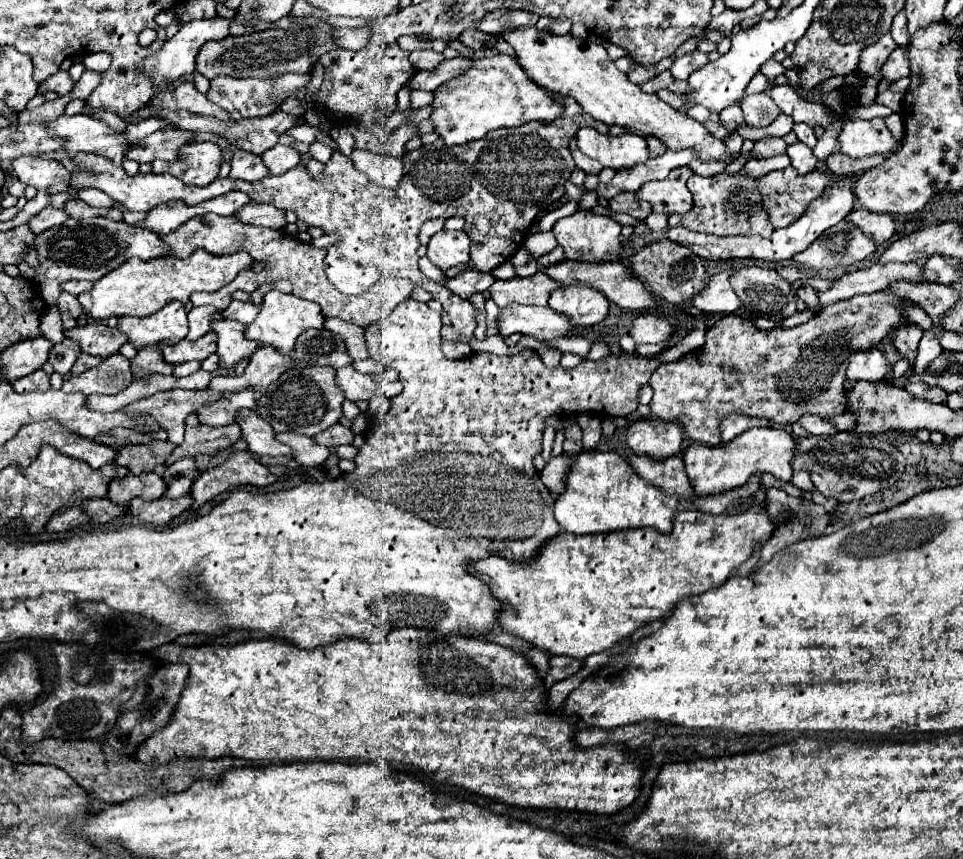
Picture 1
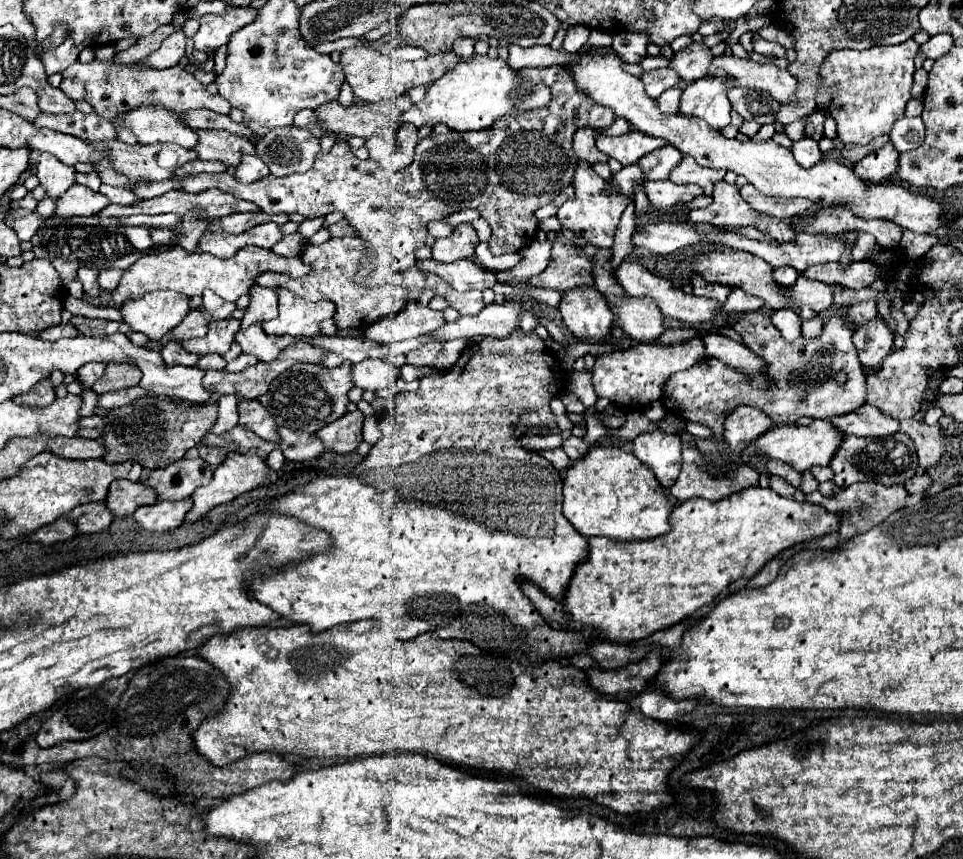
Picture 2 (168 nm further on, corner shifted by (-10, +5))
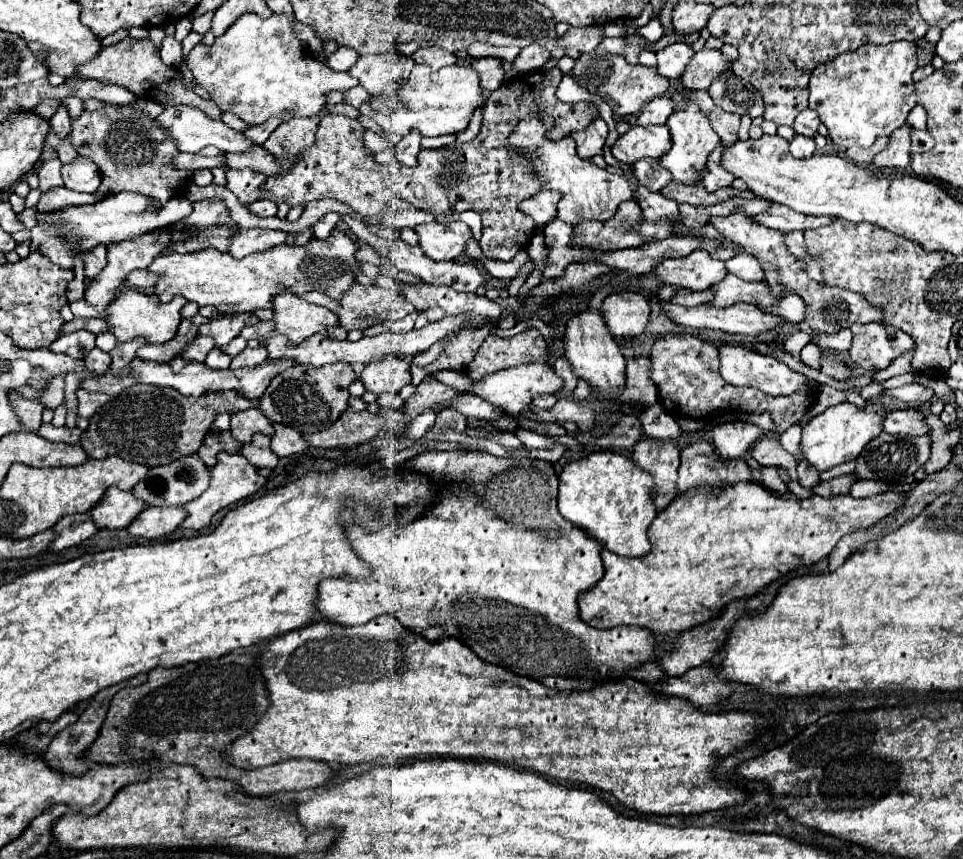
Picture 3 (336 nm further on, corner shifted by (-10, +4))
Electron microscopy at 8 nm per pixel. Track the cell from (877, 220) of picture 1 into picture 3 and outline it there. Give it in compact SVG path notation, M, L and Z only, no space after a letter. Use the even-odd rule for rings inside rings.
M771 205L767 211L759 213L753 217L759 225L777 229L777 231L805 231L805 229L817 229L821 225L831 223L829 217L815 217L815 215L805 215L799 211L793 211L791 207L785 205Z

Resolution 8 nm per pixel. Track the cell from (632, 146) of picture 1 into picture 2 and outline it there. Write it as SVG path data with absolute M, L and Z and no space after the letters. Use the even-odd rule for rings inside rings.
M631 130L617 138L611 138L605 134L597 136L597 148L601 152L605 152L607 156L615 158L617 162L621 162L623 166L637 164L645 154L649 154L661 146L665 146L663 138L653 138L653 136L641 134L637 130Z

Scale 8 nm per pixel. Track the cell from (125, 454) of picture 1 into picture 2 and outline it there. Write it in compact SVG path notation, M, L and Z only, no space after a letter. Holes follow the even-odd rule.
M149 396L141 402L133 402L133 406L123 406L111 410L107 416L107 426L103 430L103 444L107 444L109 452L105 454L105 462L125 462L135 460L143 468L155 470L169 466L171 462L185 456L187 450L195 448L197 442L211 430L217 420L217 406L189 406L185 402Z

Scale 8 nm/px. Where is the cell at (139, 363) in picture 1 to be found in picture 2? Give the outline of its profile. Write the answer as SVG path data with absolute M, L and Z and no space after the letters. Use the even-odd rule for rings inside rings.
M171 340L167 342L163 348L161 348L161 356L165 360L167 366L175 366L175 364L181 364L181 366L195 366L197 364L197 354L189 354L181 348L179 342Z

